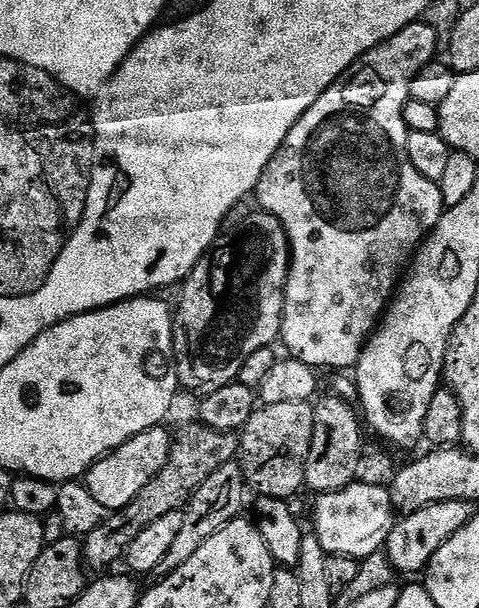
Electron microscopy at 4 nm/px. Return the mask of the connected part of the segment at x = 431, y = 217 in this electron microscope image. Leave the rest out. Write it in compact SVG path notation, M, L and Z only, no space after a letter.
M419 20L408 24L386 42L381 42L362 58L357 58L323 92L320 100L316 100L316 104L312 104L312 108L308 108L308 112L304 112L304 116L300 116L300 120L296 120L292 132L288 132L284 144L278 149L276 156L272 156L268 168L264 168L264 172L260 176L256 191L256 199L258 198L259 204L262 205L259 207L265 213L276 216L276 220L280 220L280 224L284 224L284 232L290 241L290 271L286 281L286 299L282 313L280 342L281 345L284 344L290 349L287 350L289 357L299 358L304 364L315 368L327 366L330 370L338 370L334 372L349 371L346 370L349 366L350 369L357 367L362 350L366 346L366 339L374 333L382 315L386 313L404 271L409 267L418 247L429 238L436 228L436 224L442 218L444 207L438 183L420 176L420 172L416 172L416 168L412 168L412 160L408 160L408 148L406 147L408 131L402 115L406 110L407 102L411 101L410 85L412 80L417 76L420 68L435 61L437 54L434 53L437 52L438 45L440 45L438 33L427 22Z

